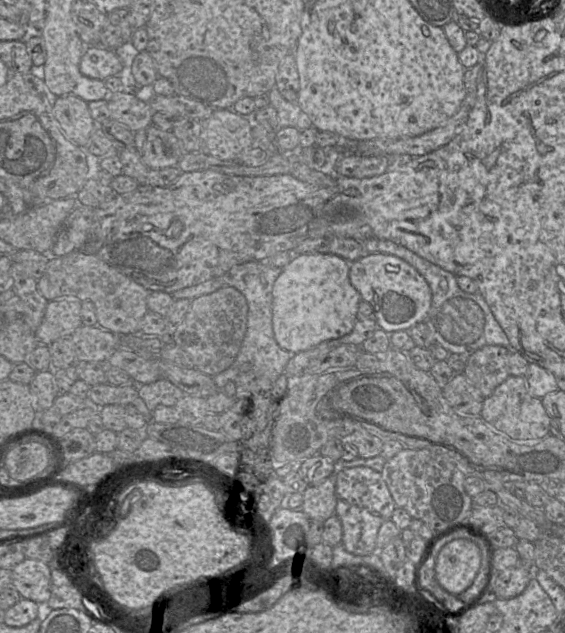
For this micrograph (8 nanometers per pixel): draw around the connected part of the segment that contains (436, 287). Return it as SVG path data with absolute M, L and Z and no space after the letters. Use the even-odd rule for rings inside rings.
M368 238L359 242L362 242L365 255L384 253L401 258L413 266L427 281L432 300L423 322L428 325L434 343L438 343L449 353L461 355L469 355L487 345L509 347L507 335L483 296L480 293L468 293L462 290L457 283L457 276L392 241Z

